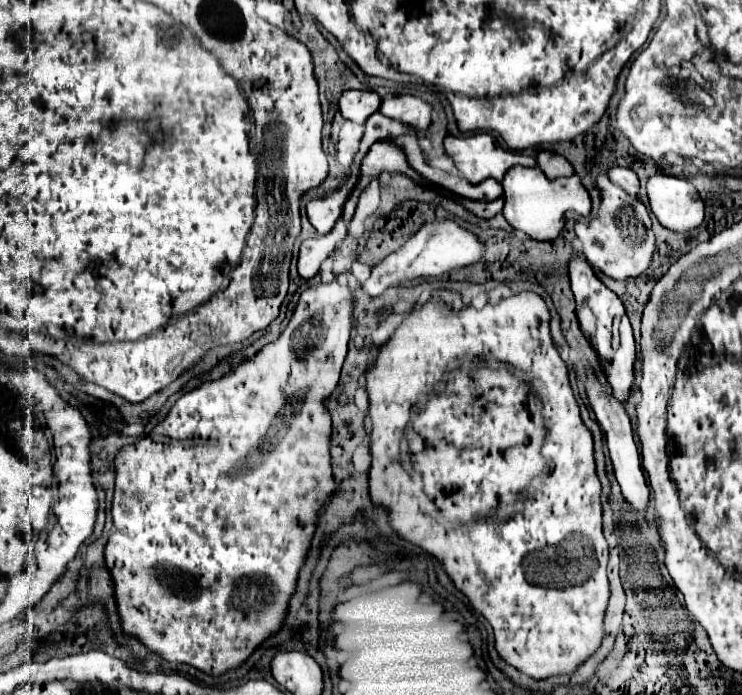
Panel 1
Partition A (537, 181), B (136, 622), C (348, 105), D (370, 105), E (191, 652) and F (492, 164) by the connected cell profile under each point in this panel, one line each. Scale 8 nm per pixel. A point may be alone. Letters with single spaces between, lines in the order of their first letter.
A
B E
C D
F

